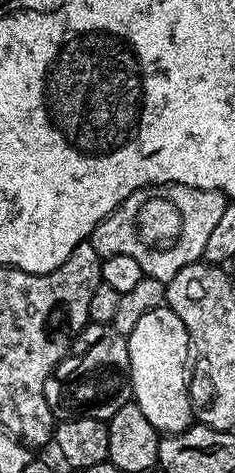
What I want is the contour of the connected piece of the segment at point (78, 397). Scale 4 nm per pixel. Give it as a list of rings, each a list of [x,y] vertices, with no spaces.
[[[88,321],[87,327],[75,337],[71,351],[55,366],[55,370],[45,380],[45,400],[54,412],[56,419],[64,418],[111,418],[117,408],[132,401],[131,365],[127,335],[117,332],[115,327],[106,322]]]

